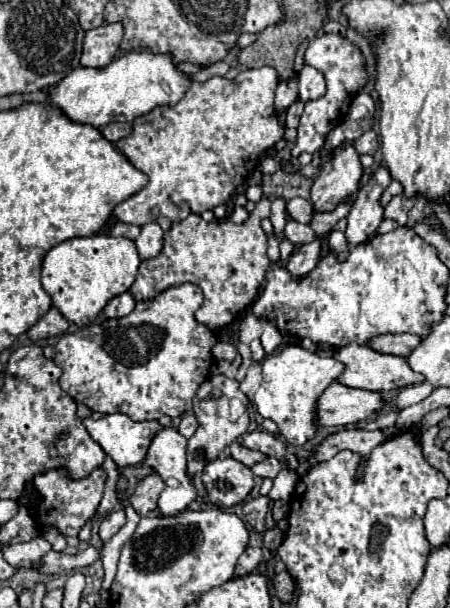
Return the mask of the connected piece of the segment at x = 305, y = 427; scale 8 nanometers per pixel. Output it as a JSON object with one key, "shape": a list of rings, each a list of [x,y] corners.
{"shape":[[[287,346],[263,360],[263,384],[253,396],[255,408],[263,418],[269,418],[279,426],[279,432],[289,444],[301,446],[315,434],[315,400],[341,372],[343,364],[335,358],[323,358],[301,346]]]}

